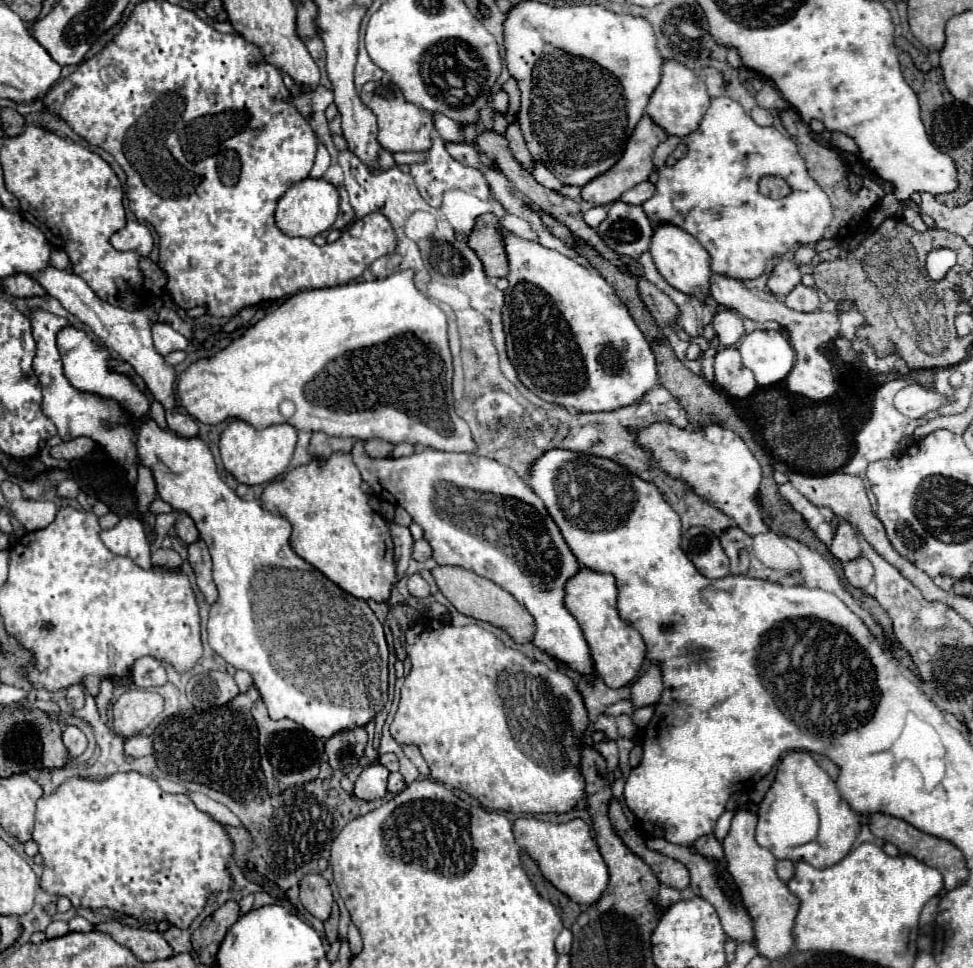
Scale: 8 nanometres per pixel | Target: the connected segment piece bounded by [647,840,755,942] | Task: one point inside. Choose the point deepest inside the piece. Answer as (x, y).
(715, 884)

